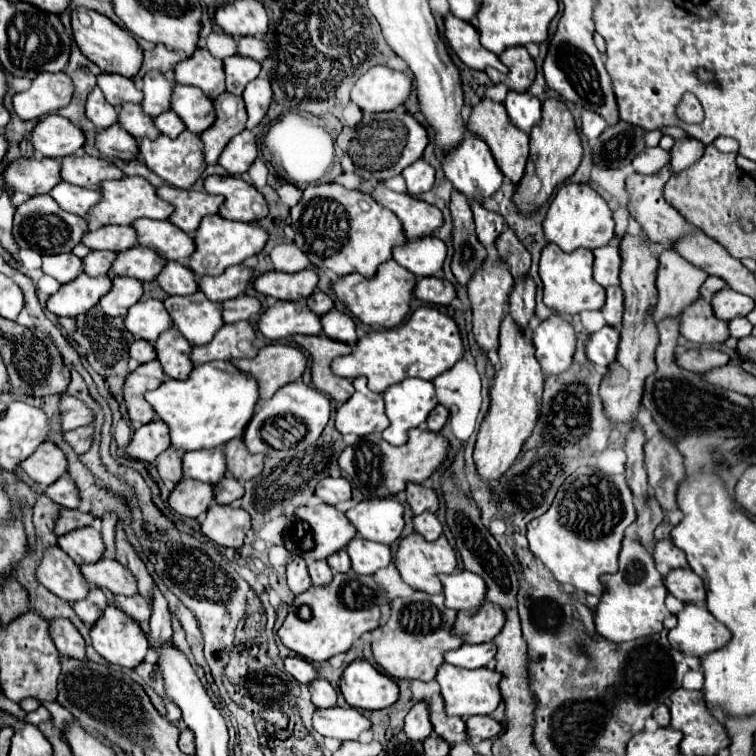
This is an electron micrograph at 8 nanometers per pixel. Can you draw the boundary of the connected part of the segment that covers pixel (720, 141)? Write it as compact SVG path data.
M718 137L714 141L714 145L722 151L722 153L738 153L738 141L730 139L730 137Z

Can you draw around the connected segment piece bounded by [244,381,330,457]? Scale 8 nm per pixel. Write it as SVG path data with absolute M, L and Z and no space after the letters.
M294 381L294 383L290 383L290 385L284 385L280 391L276 391L276 395L272 397L272 399L268 399L268 401L258 401L258 405L256 405L256 409L254 409L254 417L252 417L252 421L250 421L250 425L248 425L248 429L246 429L246 433L244 433L244 443L246 443L246 447L248 447L248 451L250 453L264 453L264 455L280 455L282 451L274 451L262 437L260 437L260 427L262 427L265 421L274 418L275 416L284 416L286 413L290 413L290 415L296 415L296 417L302 417L304 419L304 423L306 423L306 427L308 427L308 433L310 433L310 439L306 439L310 445L320 437L320 433L324 431L324 427L326 427L326 423L328 423L328 417L330 417L330 399L324 395L324 393L320 393L318 389L314 389L314 387L310 387L310 385L306 385L306 383L302 383L302 381Z

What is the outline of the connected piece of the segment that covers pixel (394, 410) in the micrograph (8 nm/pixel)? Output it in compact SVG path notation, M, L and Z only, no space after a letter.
M404 379L384 391L386 415L390 427L382 437L390 445L404 445L408 441L408 431L424 423L430 411L438 405L432 381L424 379Z

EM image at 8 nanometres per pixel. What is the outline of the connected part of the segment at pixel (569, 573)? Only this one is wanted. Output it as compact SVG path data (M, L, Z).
M578 467L560 487L560 491L554 497L552 507L532 519L528 523L528 543L530 551L550 569L552 577L560 583L570 583L574 589L602 595L602 583L598 581L604 573L616 573L618 571L618 553L620 543L624 539L626 527L632 525L636 519L636 507L632 491L624 479L624 475L606 475L592 467Z

